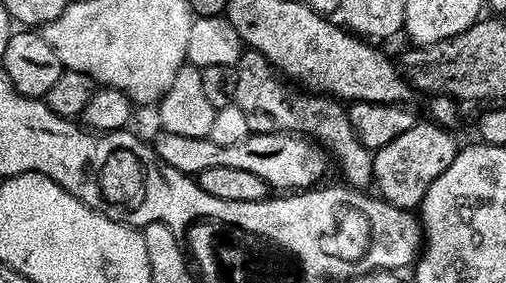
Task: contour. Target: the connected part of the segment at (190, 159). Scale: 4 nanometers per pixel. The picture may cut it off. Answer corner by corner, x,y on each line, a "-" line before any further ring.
165,131
157,139
157,155
162,164
192,177
200,177
207,173
207,169
243,169
243,173
255,173
255,177
269,184
270,188
277,190
278,187
283,191
281,193
308,192
321,185
317,183
324,181
325,174
331,168
330,156
320,146
296,133
273,134
277,135
257,133
243,145
224,147
215,145
209,138
179,137

